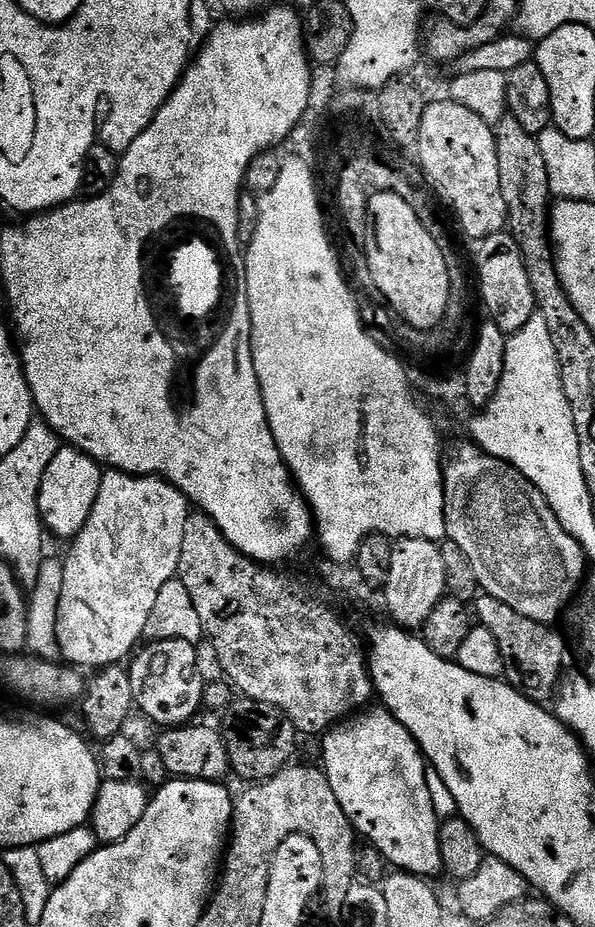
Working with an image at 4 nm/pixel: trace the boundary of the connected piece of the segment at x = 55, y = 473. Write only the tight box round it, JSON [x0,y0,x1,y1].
[36,446,102,538]

